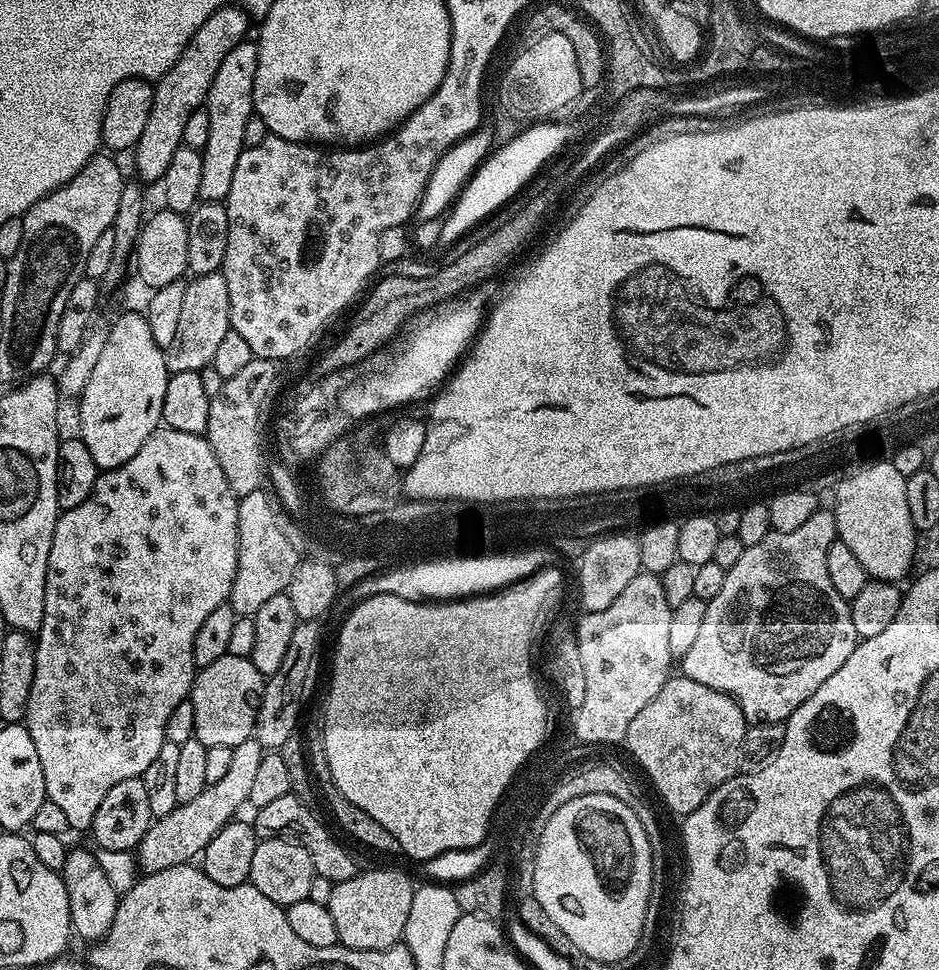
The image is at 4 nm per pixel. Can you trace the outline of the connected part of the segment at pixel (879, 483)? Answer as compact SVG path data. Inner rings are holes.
M891 462L859 468L849 471L835 485L836 535L846 542L846 546L850 546L871 579L903 581L903 576L912 568L918 539L916 527L910 518L910 506L906 506L906 478L894 470Z

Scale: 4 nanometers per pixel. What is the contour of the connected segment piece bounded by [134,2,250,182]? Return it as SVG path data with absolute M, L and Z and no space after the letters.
M230 2L225 8L214 10L214 14L210 14L210 18L206 18L206 22L198 26L194 38L190 38L174 66L170 66L170 70L166 70L166 74L155 81L154 106L150 106L150 119L134 149L136 176L141 181L163 180L166 166L170 166L170 157L184 142L182 129L185 128L190 114L205 107L214 74L218 74L218 66L222 66L222 58L226 58L226 54L230 54L230 50L234 50L234 46L238 46L249 35L248 23L248 13L235 3Z

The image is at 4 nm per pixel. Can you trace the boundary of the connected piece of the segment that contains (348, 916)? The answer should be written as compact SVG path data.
M372 868L369 872L360 870L354 878L333 884L327 906L338 929L339 943L354 950L382 950L401 943L413 891L411 878L396 868Z

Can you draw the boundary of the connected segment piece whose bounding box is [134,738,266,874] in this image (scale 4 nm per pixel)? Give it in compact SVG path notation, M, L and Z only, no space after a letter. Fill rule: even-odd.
M255 738L242 742L238 747L232 749L226 778L208 784L202 790L202 794L198 794L198 798L193 798L191 802L185 804L177 804L174 810L170 810L170 814L153 819L142 842L134 849L139 871L147 874L195 861L203 853L210 838L214 838L214 834L218 834L222 826L237 819L239 812L236 811L248 804L253 779L265 751L265 748Z

